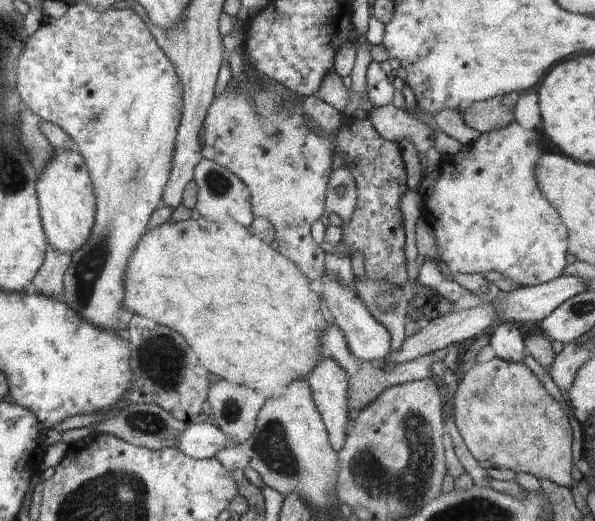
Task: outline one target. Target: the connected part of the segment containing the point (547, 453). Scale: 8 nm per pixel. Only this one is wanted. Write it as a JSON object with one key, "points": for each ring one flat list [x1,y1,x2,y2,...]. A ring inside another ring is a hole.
{"points":[[500,358,487,362,476,362,465,377,458,383,459,388,453,395,455,424,457,429,478,463,490,461,493,467,510,469,516,474,530,473,537,479,547,478,563,488,573,485,573,453,571,447,571,425,563,407,543,389,539,379,523,363,512,363]]}

